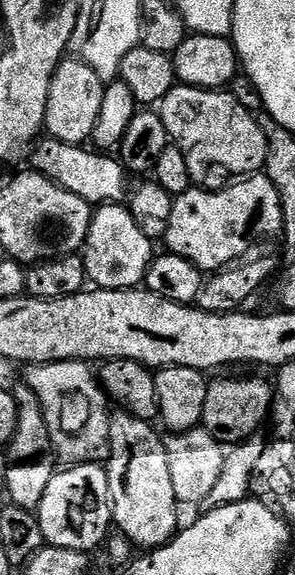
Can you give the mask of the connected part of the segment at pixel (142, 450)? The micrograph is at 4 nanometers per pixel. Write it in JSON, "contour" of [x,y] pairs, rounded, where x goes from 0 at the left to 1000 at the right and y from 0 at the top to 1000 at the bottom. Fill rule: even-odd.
{"contour":[[[397,711],[369,725],[369,797],[363,817],[369,842],[383,859],[383,908],[393,922],[420,930],[454,953],[505,951],[536,955],[586,943],[603,929],[600,887],[607,877],[593,857],[593,843],[580,840],[580,809],[566,805],[559,763],[532,758],[522,737],[468,722],[444,722],[420,711]]]}

